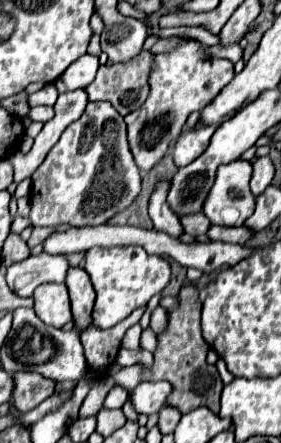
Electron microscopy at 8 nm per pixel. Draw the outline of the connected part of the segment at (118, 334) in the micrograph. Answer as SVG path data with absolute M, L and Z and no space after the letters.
M137 308L125 320L115 324L113 328L101 330L101 328L87 328L81 332L81 344L85 348L85 358L89 362L91 370L103 372L109 364L113 364L117 350L121 346L121 338L125 336L127 328L137 324L143 316L145 308Z

